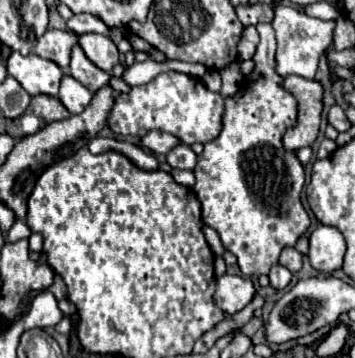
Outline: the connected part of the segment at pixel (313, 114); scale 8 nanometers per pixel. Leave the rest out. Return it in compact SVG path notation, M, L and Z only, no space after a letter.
M286 76L284 88L288 88L288 92L298 100L298 126L284 134L284 148L300 150L302 146L312 146L320 130L324 86L318 80Z

